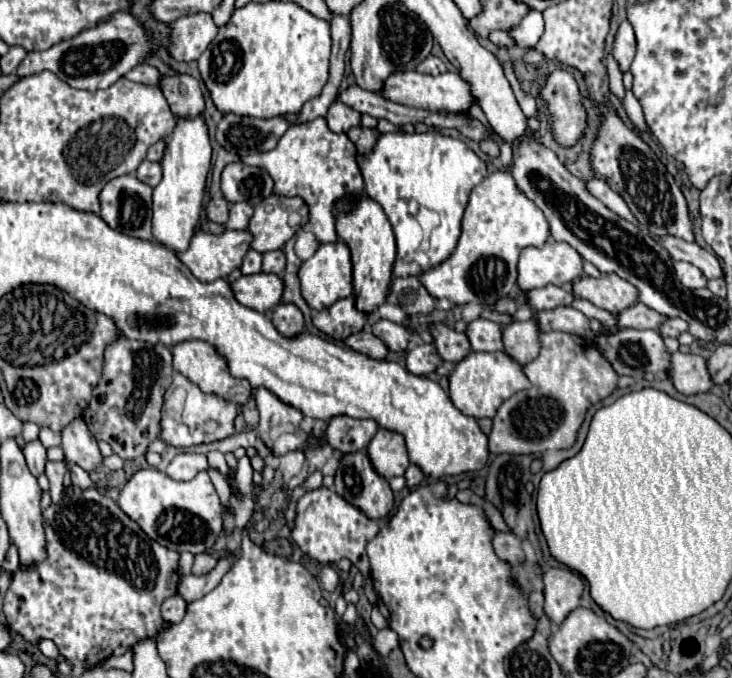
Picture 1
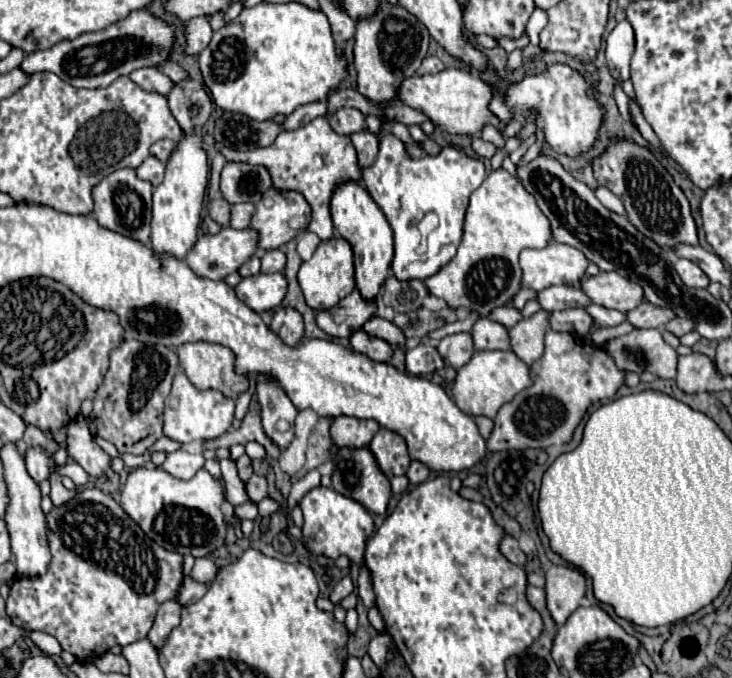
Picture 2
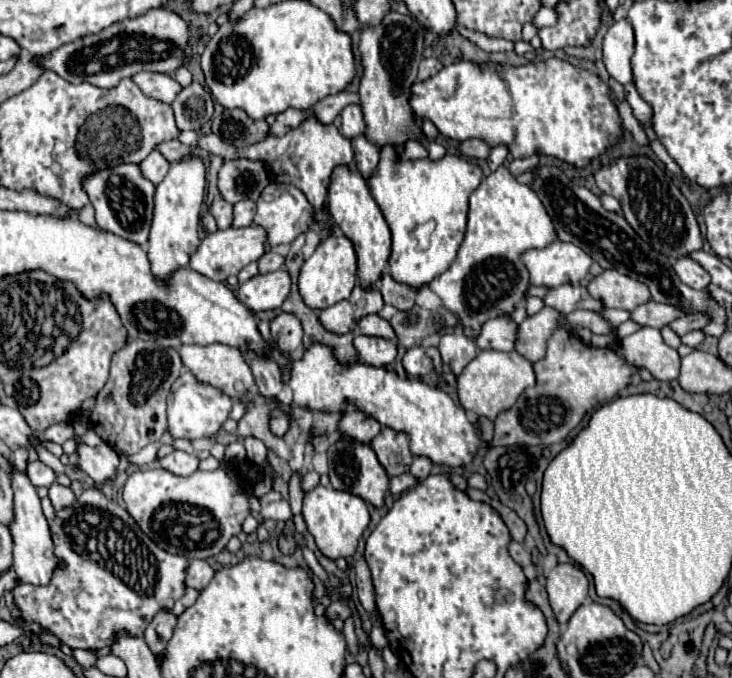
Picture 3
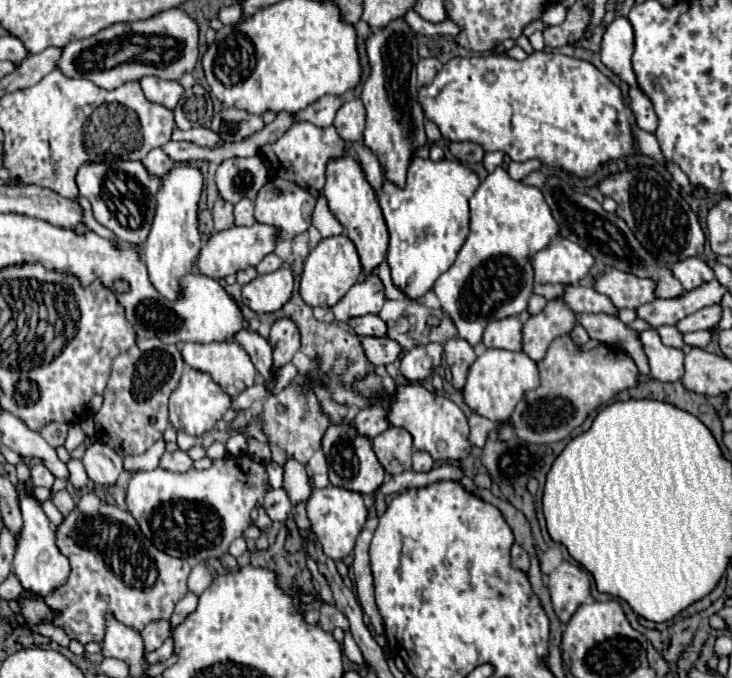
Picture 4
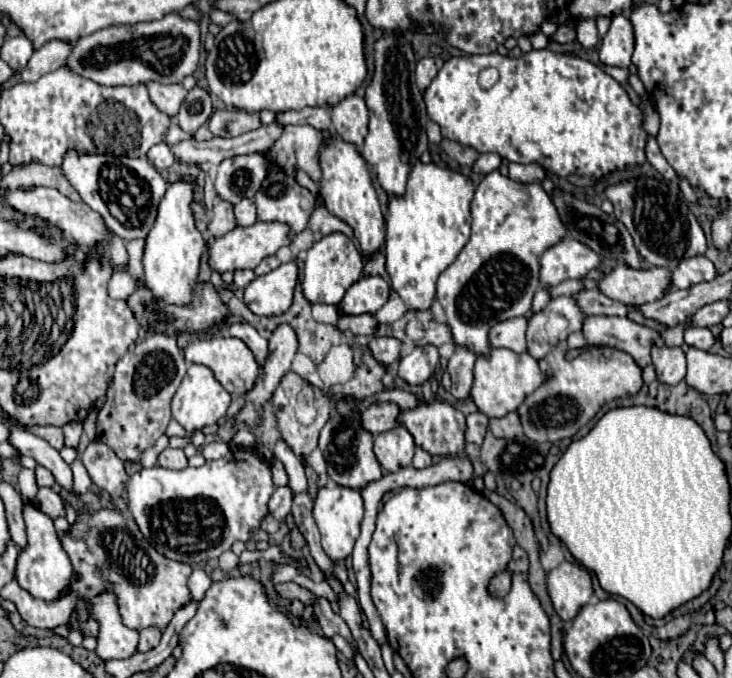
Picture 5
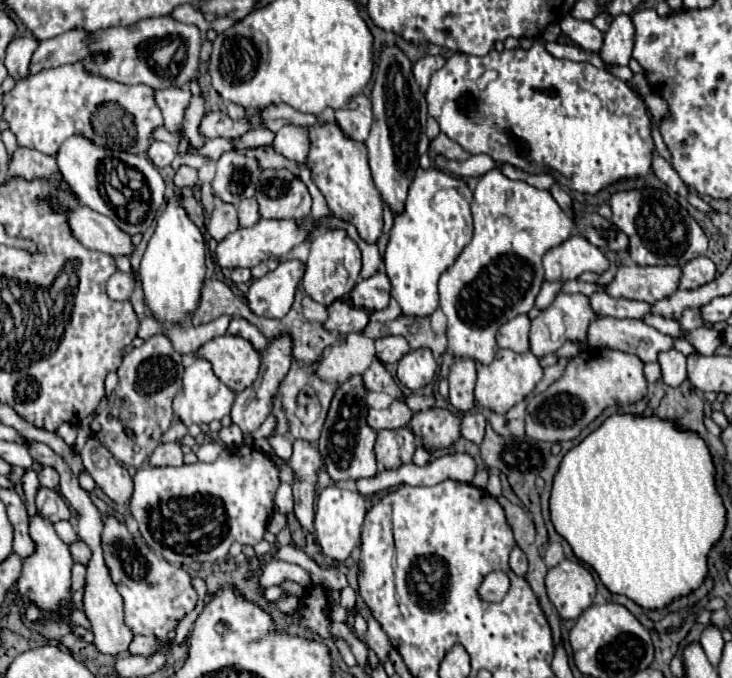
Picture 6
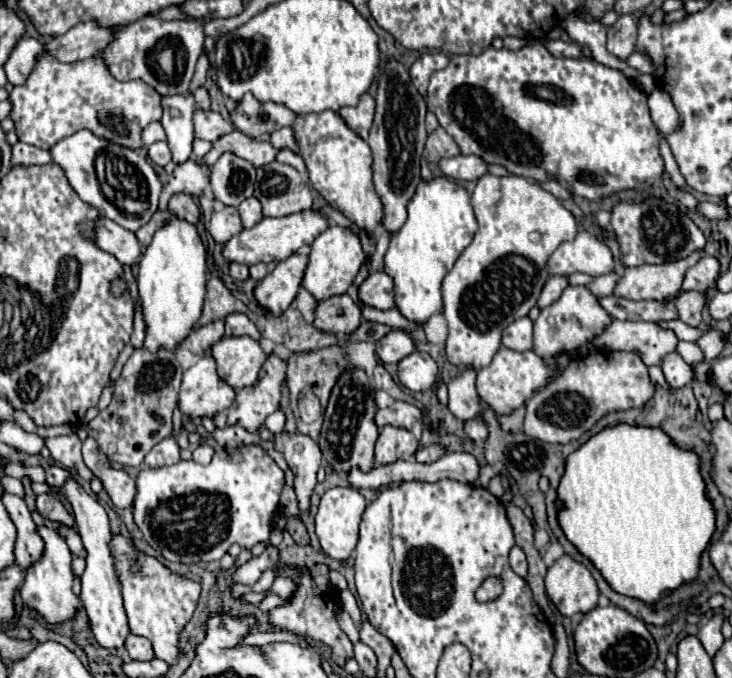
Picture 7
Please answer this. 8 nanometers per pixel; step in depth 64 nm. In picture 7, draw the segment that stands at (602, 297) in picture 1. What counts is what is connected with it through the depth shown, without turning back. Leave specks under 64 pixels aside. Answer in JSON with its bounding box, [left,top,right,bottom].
[614,252,704,300]

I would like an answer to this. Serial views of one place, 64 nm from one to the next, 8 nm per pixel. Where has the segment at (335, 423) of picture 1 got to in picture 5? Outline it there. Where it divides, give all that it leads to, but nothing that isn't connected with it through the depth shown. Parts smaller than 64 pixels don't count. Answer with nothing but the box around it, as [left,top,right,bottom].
[360,401,400,434]

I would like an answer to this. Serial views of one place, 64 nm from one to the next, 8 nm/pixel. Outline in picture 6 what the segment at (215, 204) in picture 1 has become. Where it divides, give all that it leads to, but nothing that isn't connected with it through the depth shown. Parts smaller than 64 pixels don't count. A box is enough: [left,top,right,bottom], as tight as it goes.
[206,204,238,240]

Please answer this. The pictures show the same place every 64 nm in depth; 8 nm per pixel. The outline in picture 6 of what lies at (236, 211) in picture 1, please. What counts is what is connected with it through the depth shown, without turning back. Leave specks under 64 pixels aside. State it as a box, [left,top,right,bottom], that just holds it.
[238,198,260,226]

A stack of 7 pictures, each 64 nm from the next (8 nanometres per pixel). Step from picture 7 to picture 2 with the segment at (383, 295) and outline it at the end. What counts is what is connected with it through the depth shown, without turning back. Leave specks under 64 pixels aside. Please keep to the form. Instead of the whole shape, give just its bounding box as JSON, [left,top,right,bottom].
[316,290,376,338]

